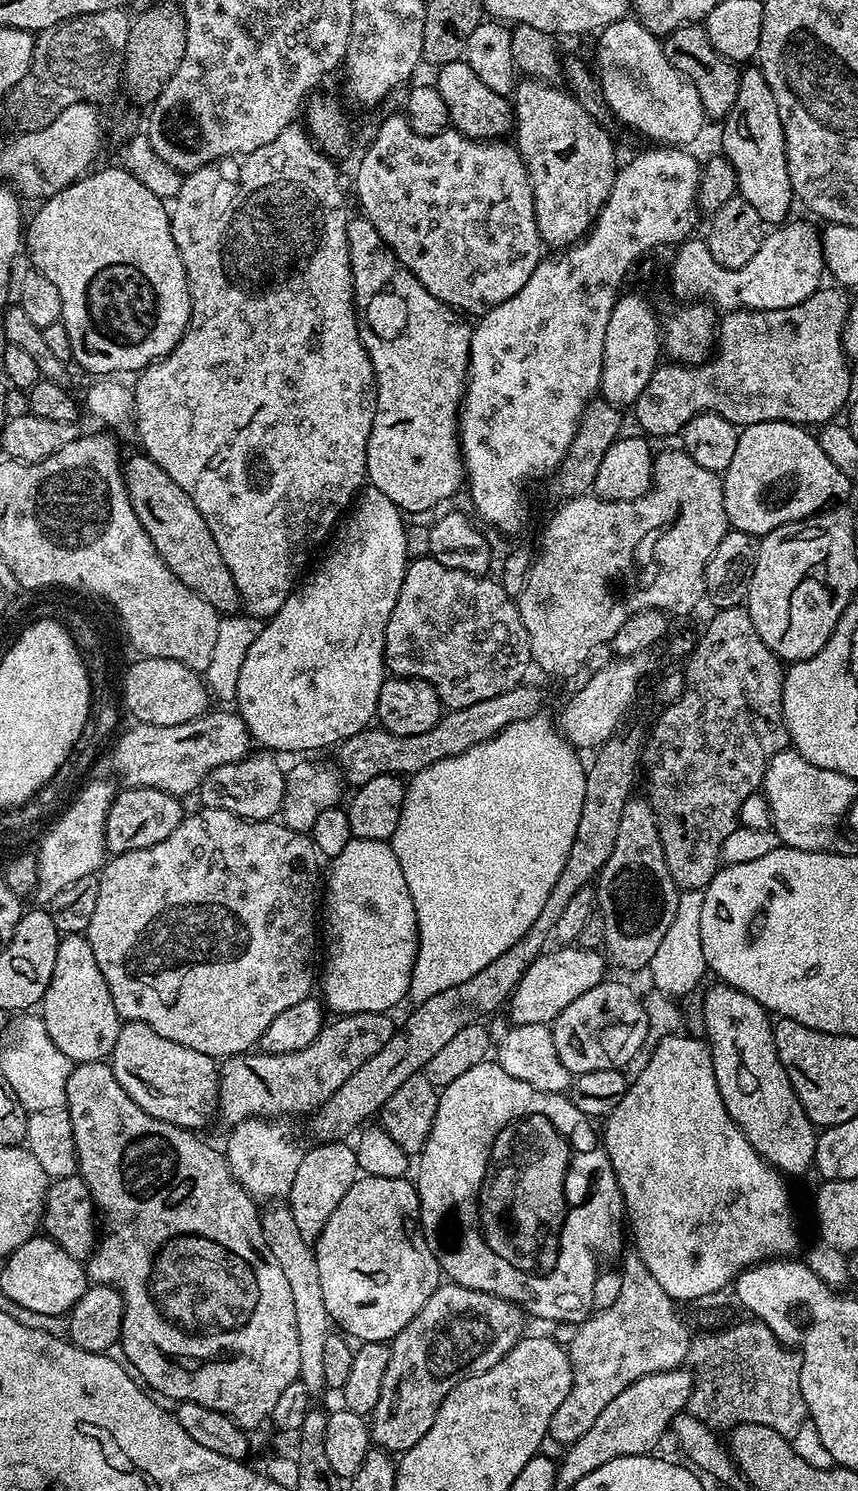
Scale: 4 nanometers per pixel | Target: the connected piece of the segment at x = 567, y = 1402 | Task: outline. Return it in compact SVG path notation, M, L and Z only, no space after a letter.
M626 1256L623 1257L624 1273L620 1276L621 1284L616 1297L601 1312L593 1311L588 1319L573 1331L576 1333L573 1334L572 1341L567 1341L566 1344L572 1363L572 1385L570 1394L566 1394L566 1399L562 1401L562 1406L554 1410L554 1418L550 1418L548 1427L548 1435L553 1436L563 1446L578 1442L578 1438L597 1421L598 1414L631 1383L656 1372L674 1371L688 1359L690 1331L688 1332L687 1322L680 1317L680 1312L676 1309L679 1308L677 1301L671 1300L666 1290L662 1290L662 1286L654 1282L641 1257Z

